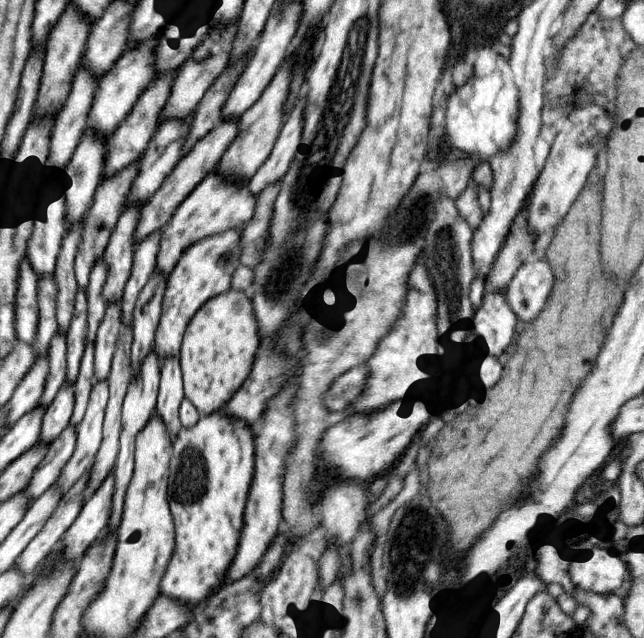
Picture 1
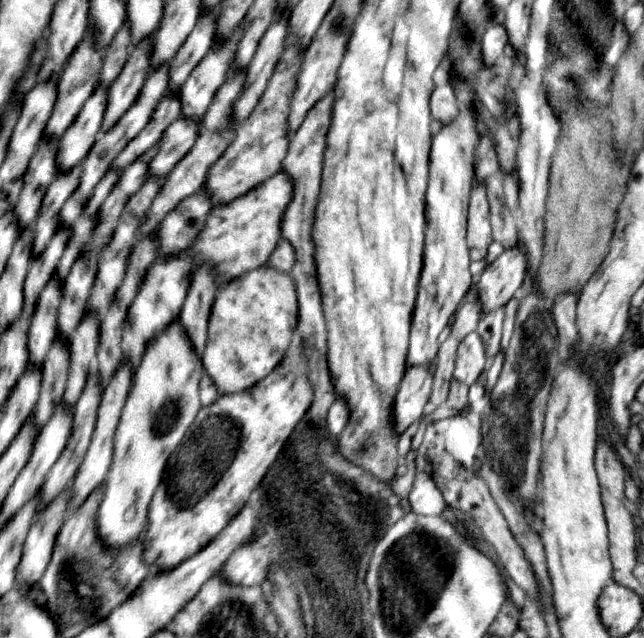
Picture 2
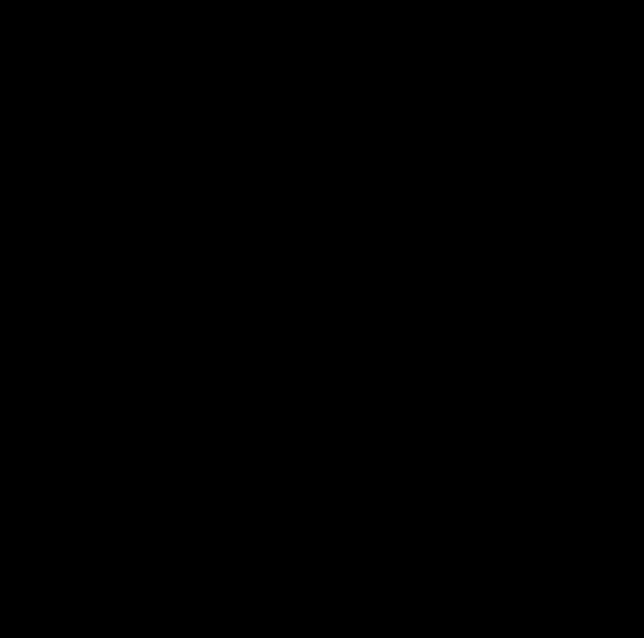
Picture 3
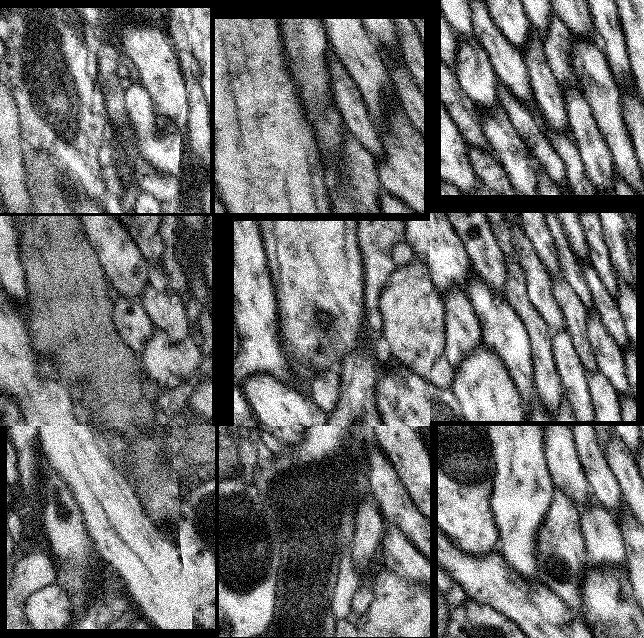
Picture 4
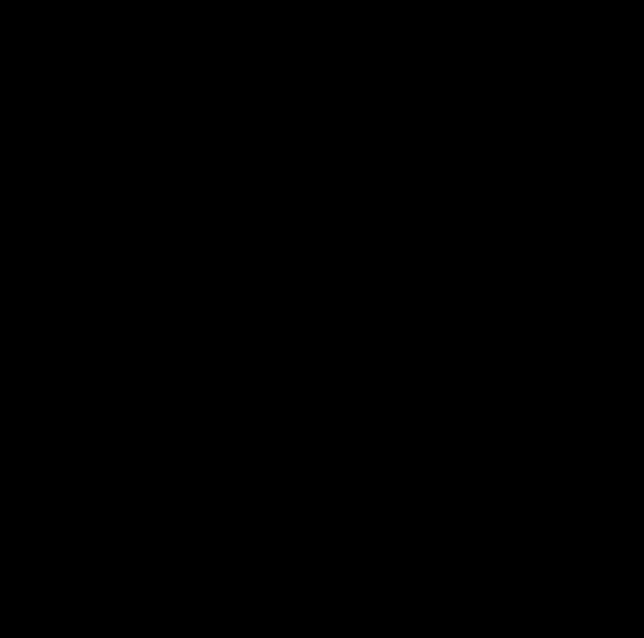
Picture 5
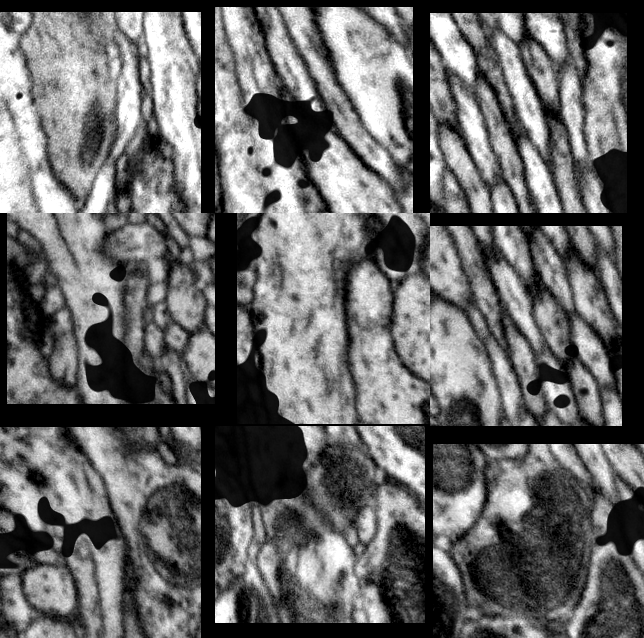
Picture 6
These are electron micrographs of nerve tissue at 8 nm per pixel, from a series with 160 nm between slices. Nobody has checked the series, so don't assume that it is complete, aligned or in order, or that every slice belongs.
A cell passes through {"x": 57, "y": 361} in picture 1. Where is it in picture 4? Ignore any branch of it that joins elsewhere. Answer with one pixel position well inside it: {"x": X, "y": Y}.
{"x": 607, "y": 307}

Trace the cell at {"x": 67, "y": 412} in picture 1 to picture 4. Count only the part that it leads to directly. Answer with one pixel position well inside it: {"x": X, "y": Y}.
{"x": 608, "y": 358}

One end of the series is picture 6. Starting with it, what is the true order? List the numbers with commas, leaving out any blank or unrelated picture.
6, 2, 4, 1

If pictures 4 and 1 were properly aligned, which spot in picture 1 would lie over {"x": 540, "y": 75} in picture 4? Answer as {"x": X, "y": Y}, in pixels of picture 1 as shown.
{"x": 113, "y": 106}

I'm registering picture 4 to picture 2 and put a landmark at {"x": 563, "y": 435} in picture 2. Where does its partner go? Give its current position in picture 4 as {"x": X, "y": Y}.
{"x": 69, "y": 452}

